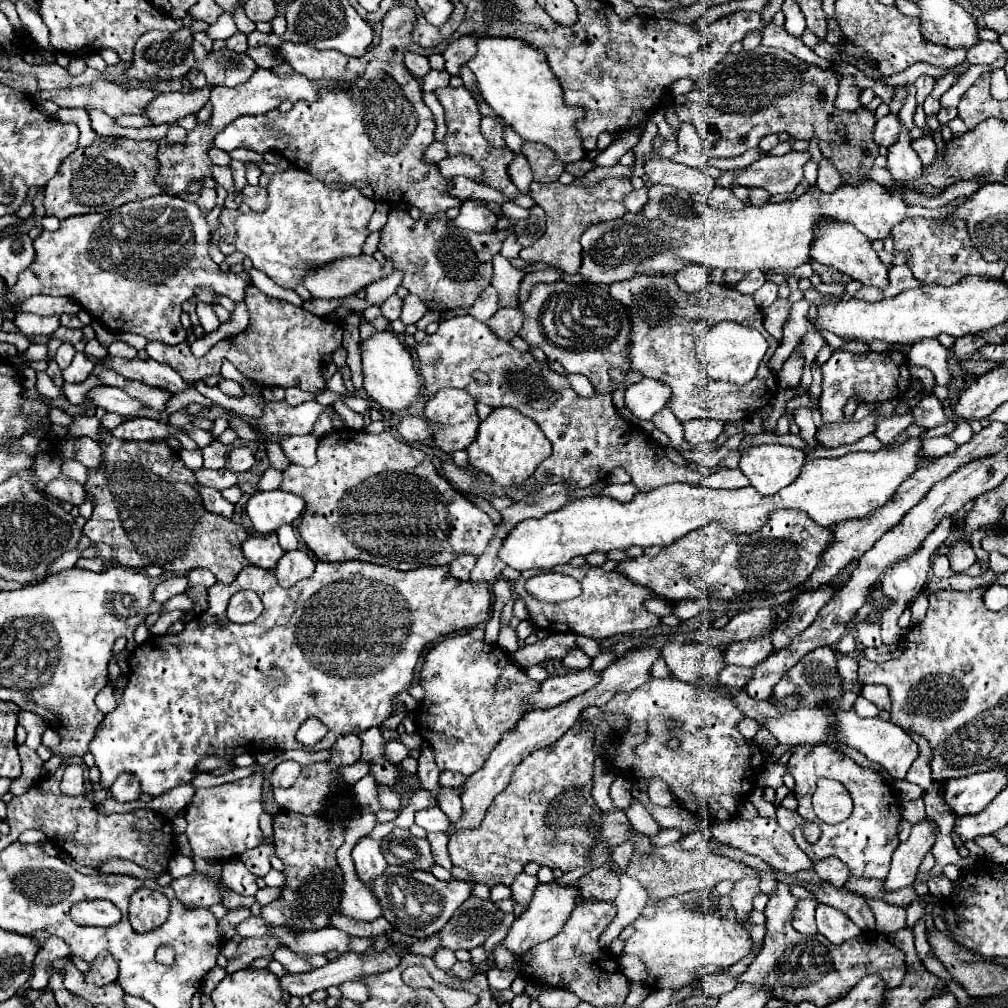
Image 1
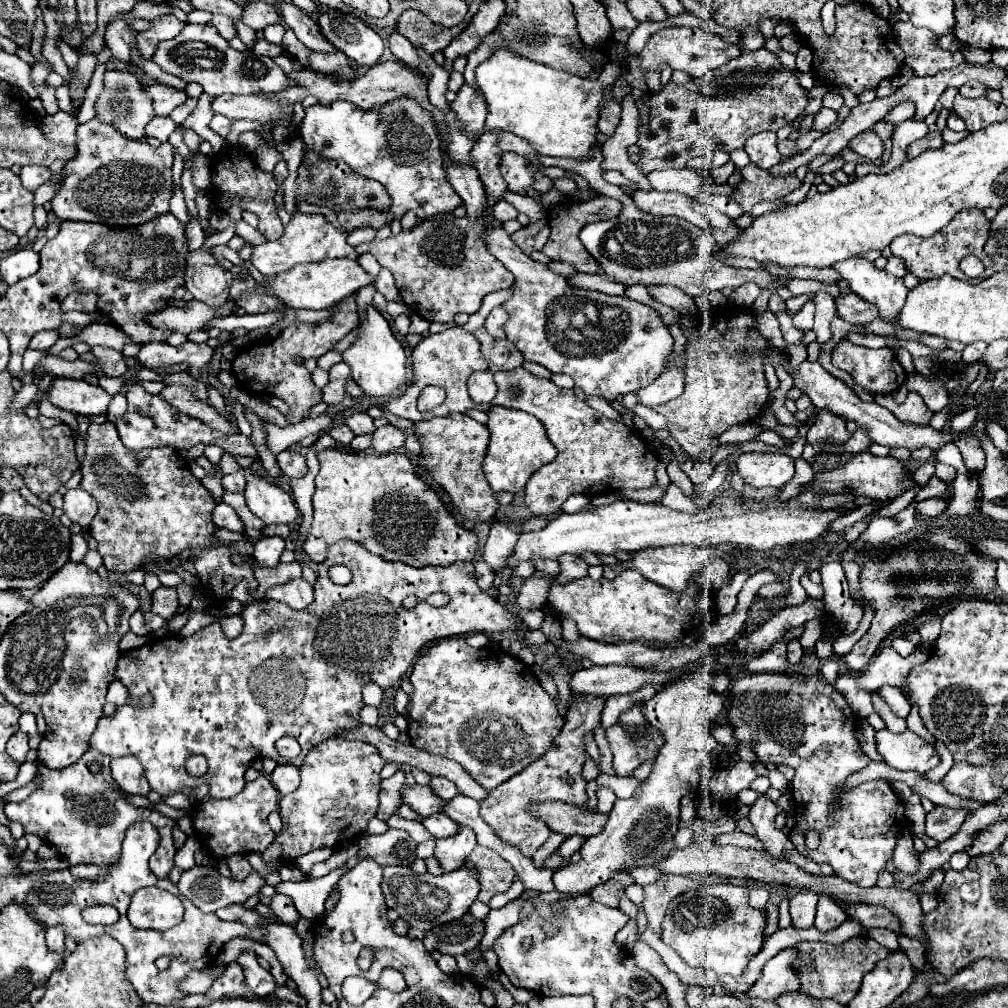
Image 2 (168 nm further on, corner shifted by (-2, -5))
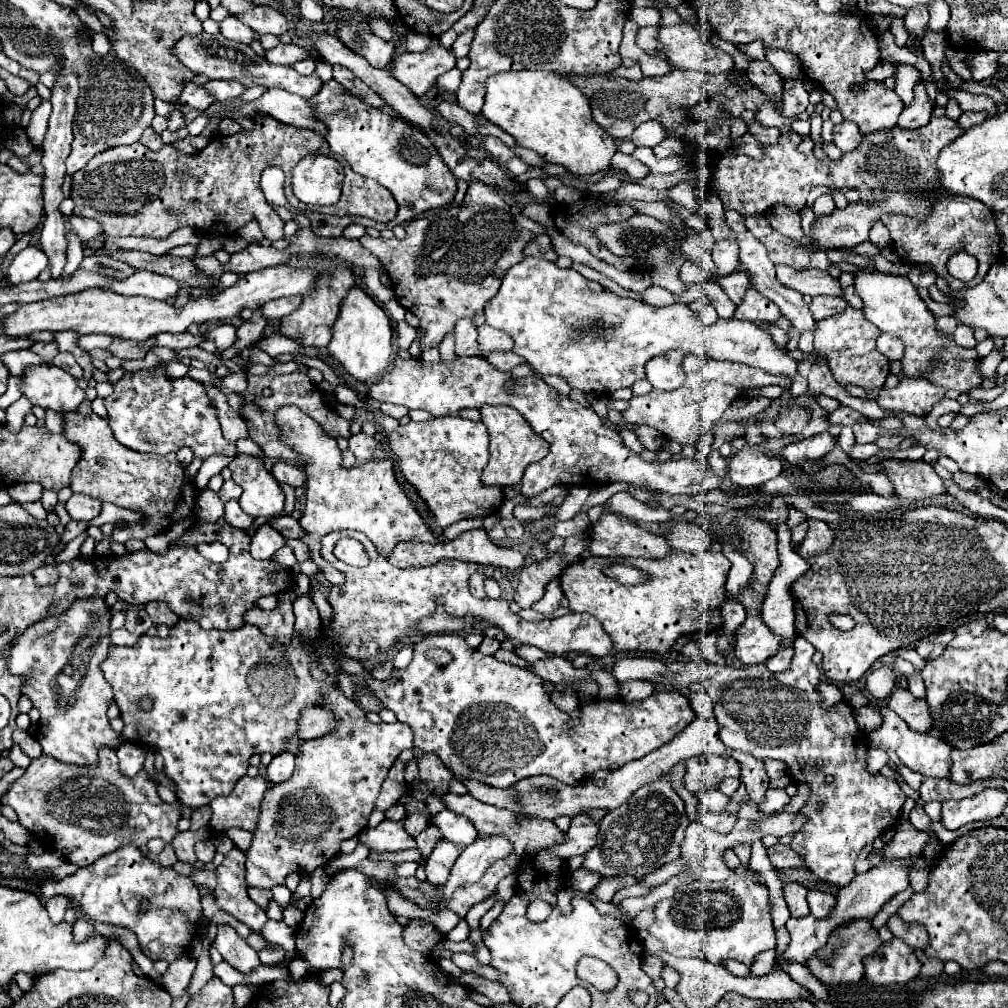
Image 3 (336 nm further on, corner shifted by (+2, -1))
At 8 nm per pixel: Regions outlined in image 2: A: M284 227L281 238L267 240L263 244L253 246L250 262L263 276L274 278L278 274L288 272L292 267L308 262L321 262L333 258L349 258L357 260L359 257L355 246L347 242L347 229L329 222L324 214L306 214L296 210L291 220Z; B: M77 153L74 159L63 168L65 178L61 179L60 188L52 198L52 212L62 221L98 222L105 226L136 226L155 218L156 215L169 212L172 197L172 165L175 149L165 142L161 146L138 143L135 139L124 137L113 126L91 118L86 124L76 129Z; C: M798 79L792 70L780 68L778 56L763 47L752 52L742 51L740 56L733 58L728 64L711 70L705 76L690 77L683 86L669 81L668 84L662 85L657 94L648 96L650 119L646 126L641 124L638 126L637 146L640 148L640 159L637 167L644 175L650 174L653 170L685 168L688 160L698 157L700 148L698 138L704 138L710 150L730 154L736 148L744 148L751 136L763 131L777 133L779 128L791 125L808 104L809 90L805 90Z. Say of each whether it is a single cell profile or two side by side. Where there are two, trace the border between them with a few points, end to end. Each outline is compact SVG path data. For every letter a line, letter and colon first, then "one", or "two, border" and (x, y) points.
A: one
B: one
C: one

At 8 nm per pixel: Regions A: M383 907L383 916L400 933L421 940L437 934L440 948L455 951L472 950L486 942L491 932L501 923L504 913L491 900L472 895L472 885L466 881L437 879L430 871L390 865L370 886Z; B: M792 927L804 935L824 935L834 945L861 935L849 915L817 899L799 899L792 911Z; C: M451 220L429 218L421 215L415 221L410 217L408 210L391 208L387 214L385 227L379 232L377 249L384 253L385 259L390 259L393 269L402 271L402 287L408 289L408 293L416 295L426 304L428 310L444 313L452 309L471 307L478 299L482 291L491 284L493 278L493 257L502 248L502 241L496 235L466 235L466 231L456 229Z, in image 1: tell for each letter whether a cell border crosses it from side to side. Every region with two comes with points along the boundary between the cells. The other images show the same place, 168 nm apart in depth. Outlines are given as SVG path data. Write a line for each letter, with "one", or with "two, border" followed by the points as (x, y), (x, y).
A: two, border (471, 894), (453, 914), (437, 933)
B: two, border (819, 904), (815, 907), (814, 912), (814, 922), (818, 932)
C: one

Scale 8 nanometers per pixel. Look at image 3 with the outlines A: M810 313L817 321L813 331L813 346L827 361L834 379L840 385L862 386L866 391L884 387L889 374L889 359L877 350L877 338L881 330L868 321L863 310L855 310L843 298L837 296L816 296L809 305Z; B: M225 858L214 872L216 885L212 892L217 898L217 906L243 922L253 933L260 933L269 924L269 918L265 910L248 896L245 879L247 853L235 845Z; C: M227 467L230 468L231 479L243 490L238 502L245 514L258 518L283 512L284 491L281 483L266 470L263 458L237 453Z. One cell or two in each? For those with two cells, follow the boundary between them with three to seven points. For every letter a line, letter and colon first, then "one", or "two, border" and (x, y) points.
A: two, border (848, 305), (839, 313), (833, 313), (817, 321)
B: one
C: one

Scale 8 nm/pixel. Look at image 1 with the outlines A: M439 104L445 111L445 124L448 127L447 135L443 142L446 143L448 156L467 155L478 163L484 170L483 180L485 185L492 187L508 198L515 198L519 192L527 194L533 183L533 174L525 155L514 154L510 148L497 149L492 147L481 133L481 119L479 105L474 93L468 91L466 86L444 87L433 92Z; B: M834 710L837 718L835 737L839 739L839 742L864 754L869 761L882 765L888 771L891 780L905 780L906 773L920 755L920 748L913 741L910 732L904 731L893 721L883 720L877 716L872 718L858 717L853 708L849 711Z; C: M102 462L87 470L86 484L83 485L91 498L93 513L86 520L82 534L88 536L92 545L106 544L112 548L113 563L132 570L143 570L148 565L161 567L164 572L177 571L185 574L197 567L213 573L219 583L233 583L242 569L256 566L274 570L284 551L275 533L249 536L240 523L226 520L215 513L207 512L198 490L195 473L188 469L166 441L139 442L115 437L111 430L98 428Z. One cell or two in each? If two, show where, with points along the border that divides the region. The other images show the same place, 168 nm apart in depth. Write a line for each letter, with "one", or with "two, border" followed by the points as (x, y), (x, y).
A: two, border (515, 154), (509, 162), (507, 170), (509, 179), (518, 192)
B: one
C: two, border (248, 535), (242, 543), (241, 549), (251, 565)

